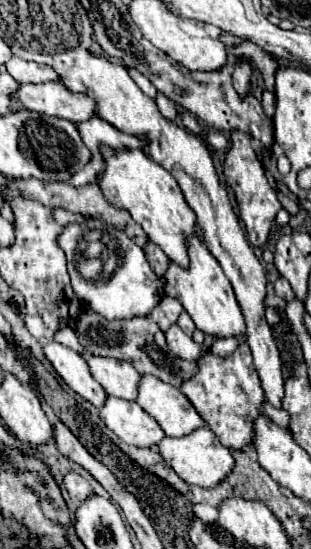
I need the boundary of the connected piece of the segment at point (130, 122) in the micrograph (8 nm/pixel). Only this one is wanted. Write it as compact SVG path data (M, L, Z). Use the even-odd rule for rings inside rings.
M44 16L44 20L36 22L34 38L44 48L42 56L36 56L36 62L50 64L52 68L56 68L56 72L60 74L60 80L72 92L90 94L96 100L96 106L98 106L96 114L102 120L106 120L108 124L112 124L124 134L144 138L146 140L144 154L156 164L160 164L162 168L166 168L180 184L188 206L194 210L198 218L198 228L200 228L206 248L220 262L224 274L228 276L236 292L236 300L246 320L246 342L252 350L254 366L260 376L262 388L266 392L266 400L272 406L280 408L280 402L284 396L284 376L282 376L280 350L276 346L272 328L268 326L264 318L264 312L266 312L264 298L266 298L266 284L268 284L266 274L242 230L240 218L234 212L234 206L228 198L226 188L220 184L220 178L214 170L208 148L194 134L186 132L186 128L178 126L172 120L166 120L160 114L156 102L150 96L146 96L136 86L136 82L128 76L126 68L118 64L110 64L108 60L96 58L88 52L92 44L92 26L88 24L88 16L84 16L84 22L82 22L82 16ZM46 24L50 24L50 28L46 28ZM52 50L62 50L62 52L52 54Z

